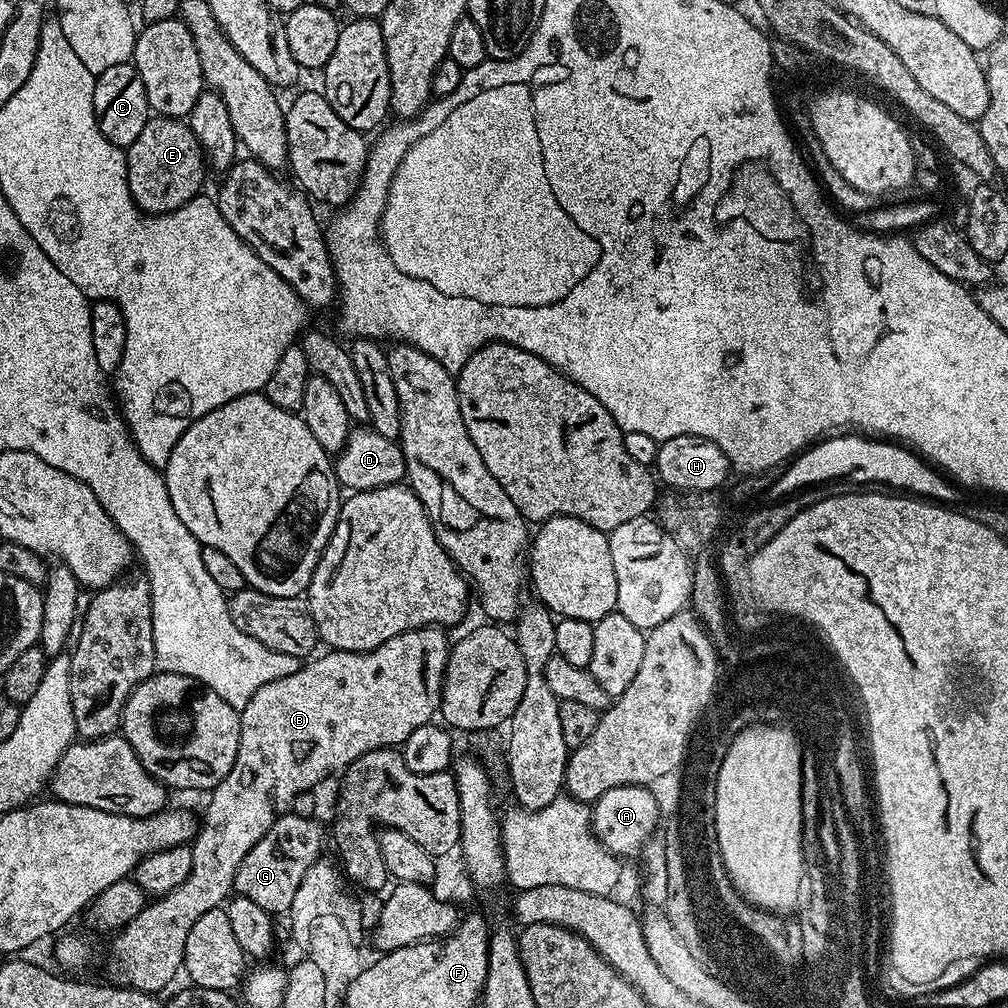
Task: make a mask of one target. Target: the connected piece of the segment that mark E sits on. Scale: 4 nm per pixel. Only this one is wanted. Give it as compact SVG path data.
M153 115L142 126L142 134L126 150L128 185L136 207L145 214L178 210L201 195L204 184L204 149L183 119Z

